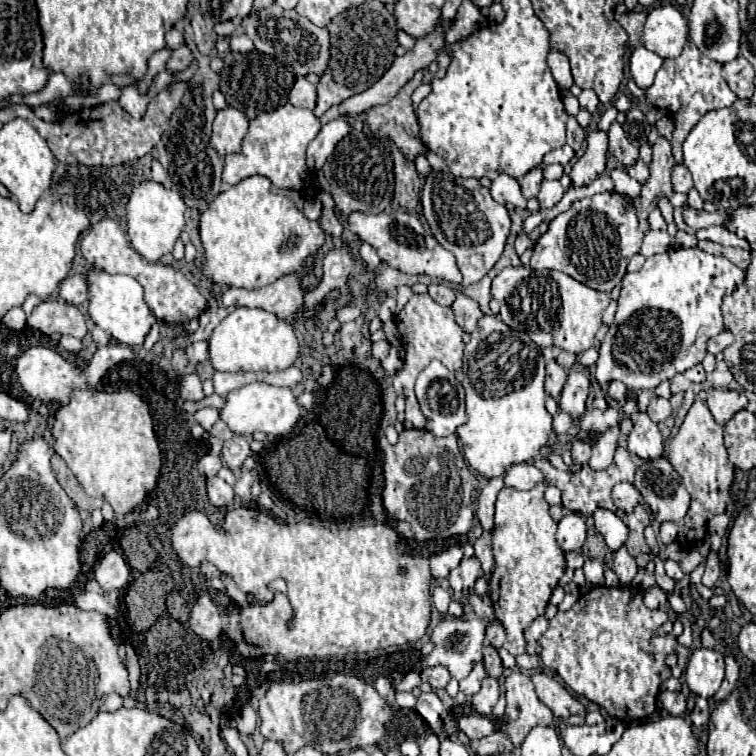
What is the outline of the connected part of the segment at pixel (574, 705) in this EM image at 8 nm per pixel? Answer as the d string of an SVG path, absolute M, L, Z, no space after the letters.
M534 673L532 677L532 683L534 683L534 689L536 689L536 695L538 699L550 707L550 711L560 717L560 719L568 719L570 715L584 715L584 705L574 699L556 679L544 675L544 673Z

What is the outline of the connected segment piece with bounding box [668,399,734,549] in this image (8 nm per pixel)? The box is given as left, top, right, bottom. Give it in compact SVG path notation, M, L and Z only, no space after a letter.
M696 399L690 407L682 427L670 441L668 461L676 469L676 473L682 477L684 487L688 489L692 503L686 513L686 517L680 521L678 529L678 543L686 549L692 549L704 541L706 525L714 515L720 515L730 505L730 487L734 481L734 465L728 461L728 453L724 447L724 427L720 427L712 413L708 411L706 403Z

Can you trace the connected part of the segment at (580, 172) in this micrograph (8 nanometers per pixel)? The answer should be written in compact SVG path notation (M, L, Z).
M590 131L586 137L586 151L576 161L570 171L570 179L574 185L588 185L606 169L608 155L608 135L604 131Z

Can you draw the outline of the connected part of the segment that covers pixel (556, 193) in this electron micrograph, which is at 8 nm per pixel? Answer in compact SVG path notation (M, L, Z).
M542 181L542 189L538 195L538 201L542 207L554 207L564 195L564 189L560 181Z

